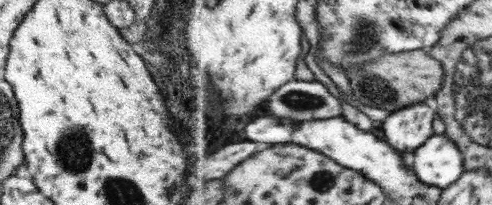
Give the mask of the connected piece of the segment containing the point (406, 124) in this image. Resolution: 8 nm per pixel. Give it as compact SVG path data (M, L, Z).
M424 102L400 108L383 122L383 138L396 150L410 156L435 135L437 116L437 110Z

